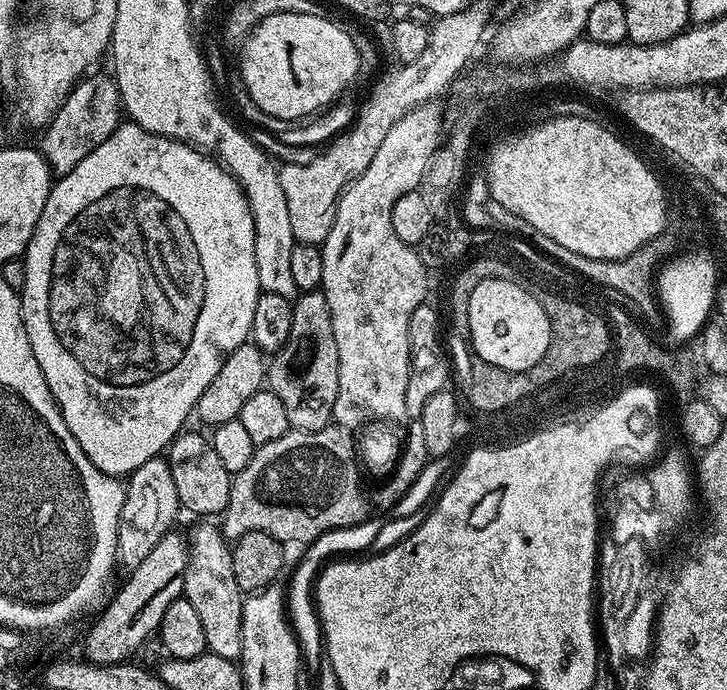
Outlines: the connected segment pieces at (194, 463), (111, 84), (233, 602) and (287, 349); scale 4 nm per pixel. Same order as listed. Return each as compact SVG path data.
M181 431L166 449L166 459L170 474L174 477L174 486L178 490L181 509L185 513L193 512L200 516L196 518L219 517L226 510L226 502L230 502L233 473L228 472L226 466L222 466L207 435L199 436L196 432L188 431Z
M109 75L92 76L81 79L72 92L60 104L60 109L52 115L52 121L43 129L38 151L48 161L48 167L57 177L66 175L90 150L102 146L110 134L122 123L122 105L120 91L117 90L115 79Z
M200 522L196 529L187 533L188 565L184 571L183 599L194 606L198 619L202 621L202 630L206 634L206 649L221 658L239 661L242 654L242 610L246 599L245 593L240 591L238 581L234 579L234 562L229 541L224 539L223 532L212 522Z
M323 291L300 292L292 305L290 336L266 364L267 391L278 394L286 409L289 429L317 432L333 423L332 411L338 398L338 342L334 342L334 326L330 322L330 306L326 306Z

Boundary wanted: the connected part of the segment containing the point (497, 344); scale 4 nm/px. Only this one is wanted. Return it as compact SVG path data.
M489 279L474 286L469 295L469 326L470 348L477 357L490 362L493 366L501 367L506 372L526 371L535 366L546 354L550 346L552 331L550 330L550 318L546 318L546 312L542 306L535 303L526 292L517 287L514 282Z

